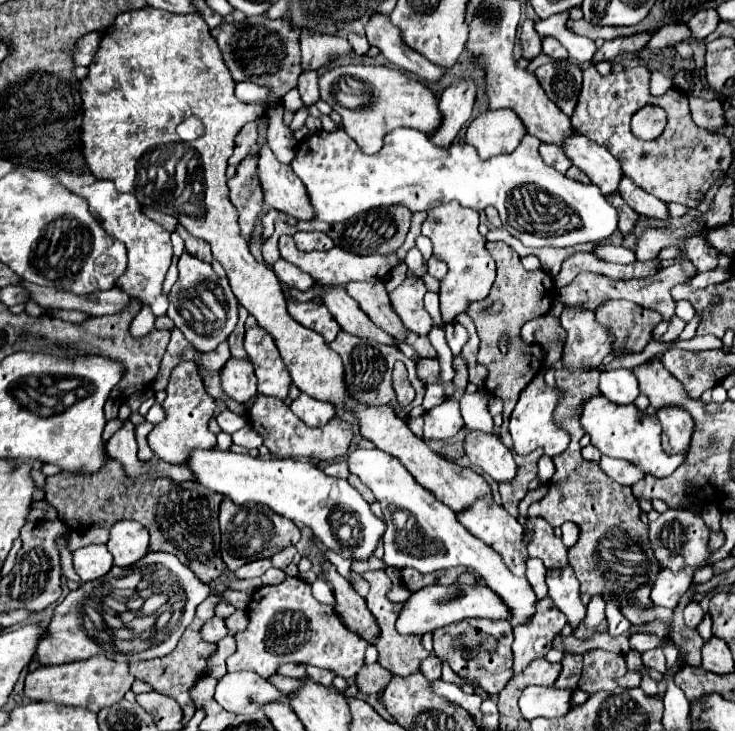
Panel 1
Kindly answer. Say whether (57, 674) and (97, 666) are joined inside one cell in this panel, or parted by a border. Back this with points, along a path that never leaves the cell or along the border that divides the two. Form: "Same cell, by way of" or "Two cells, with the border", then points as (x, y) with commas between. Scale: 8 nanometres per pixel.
Same cell, by way of (58, 682), (83, 677)

